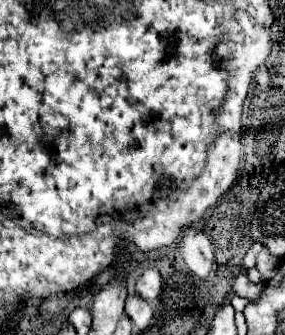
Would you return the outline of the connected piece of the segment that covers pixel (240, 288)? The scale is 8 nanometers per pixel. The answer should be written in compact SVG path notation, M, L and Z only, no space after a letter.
M239 273L233 281L233 291L239 297L247 297L247 299L257 299L261 293L261 285L253 285L245 273Z

